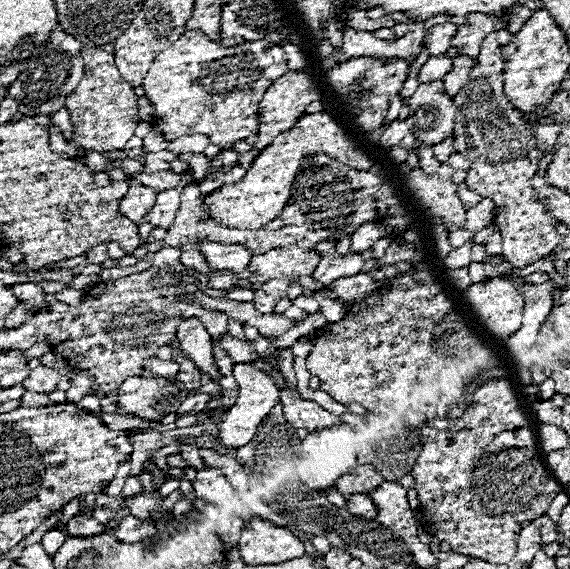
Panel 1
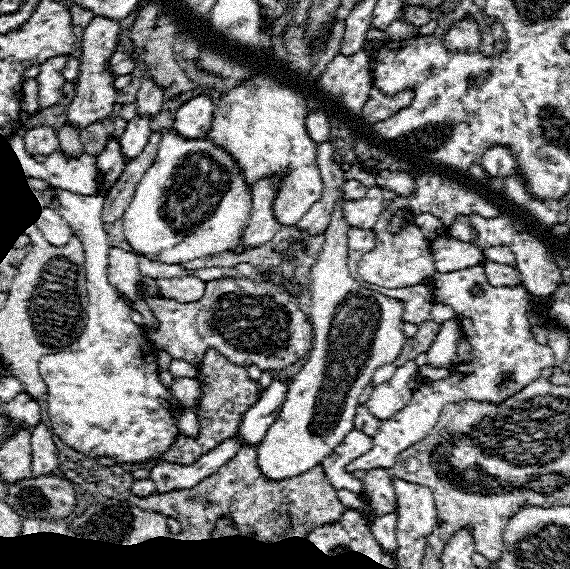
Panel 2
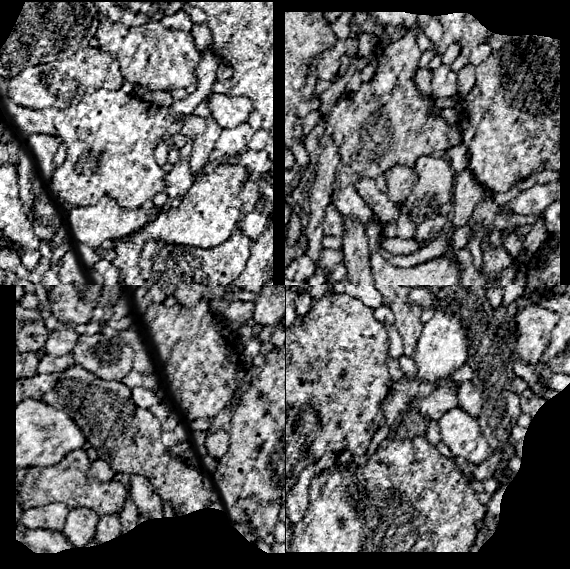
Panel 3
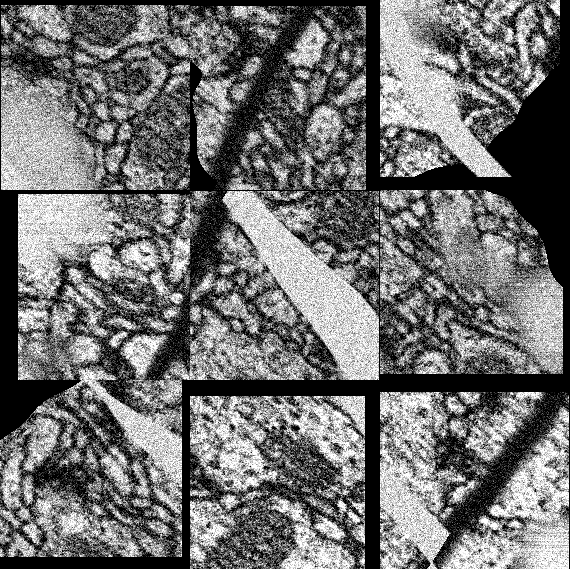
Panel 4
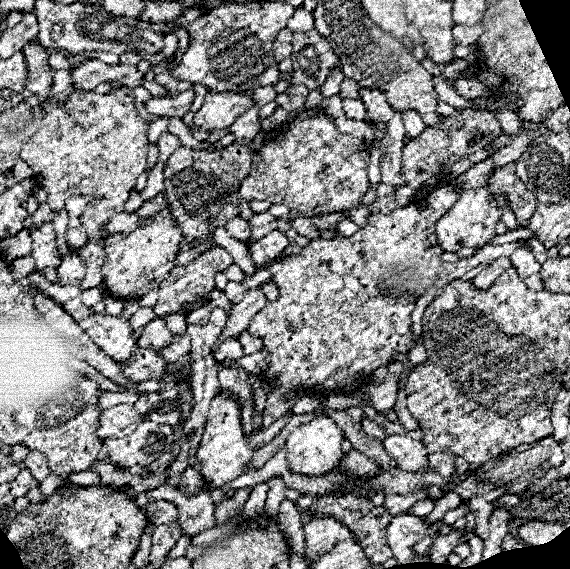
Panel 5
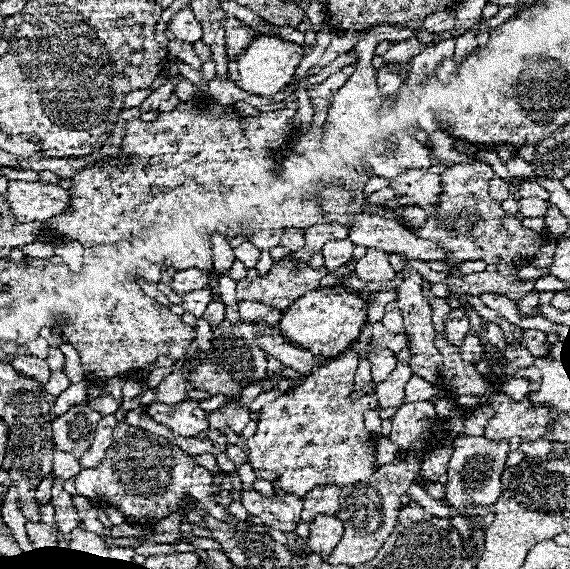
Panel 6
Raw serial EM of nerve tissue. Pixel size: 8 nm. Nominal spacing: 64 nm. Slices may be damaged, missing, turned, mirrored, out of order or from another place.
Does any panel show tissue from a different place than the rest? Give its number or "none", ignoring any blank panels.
2

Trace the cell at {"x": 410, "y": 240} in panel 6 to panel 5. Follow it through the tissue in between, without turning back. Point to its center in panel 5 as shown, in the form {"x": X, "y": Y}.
{"x": 145, "y": 364}

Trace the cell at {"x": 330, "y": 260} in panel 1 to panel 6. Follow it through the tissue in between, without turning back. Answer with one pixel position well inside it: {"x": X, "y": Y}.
{"x": 186, "y": 281}

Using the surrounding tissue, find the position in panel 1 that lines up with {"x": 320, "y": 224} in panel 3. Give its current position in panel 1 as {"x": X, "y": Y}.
{"x": 215, "y": 305}

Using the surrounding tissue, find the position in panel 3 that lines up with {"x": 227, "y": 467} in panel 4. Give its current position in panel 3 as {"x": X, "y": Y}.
{"x": 354, "y": 417}

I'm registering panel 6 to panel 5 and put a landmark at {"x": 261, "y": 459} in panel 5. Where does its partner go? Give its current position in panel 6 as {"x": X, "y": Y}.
{"x": 315, "y": 80}

